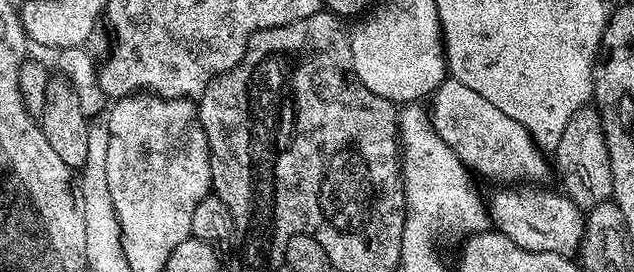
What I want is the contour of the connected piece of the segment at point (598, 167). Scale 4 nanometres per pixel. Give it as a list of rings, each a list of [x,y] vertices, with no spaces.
[[[586,107],[571,115],[567,127],[563,127],[559,143],[552,150],[551,165],[555,173],[561,176],[560,192],[569,197],[582,211],[594,209],[599,203],[612,198],[613,180],[607,143],[601,126],[601,114],[596,108]]]

